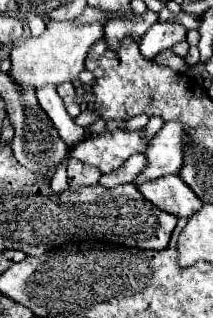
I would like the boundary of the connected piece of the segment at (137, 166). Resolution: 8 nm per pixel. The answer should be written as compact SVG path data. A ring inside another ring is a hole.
M135 154L131 156L123 166L119 166L115 172L111 174L103 174L99 184L105 186L105 188L115 188L115 186L121 186L121 184L127 184L127 182L133 182L135 176L145 168L147 160L143 154Z

